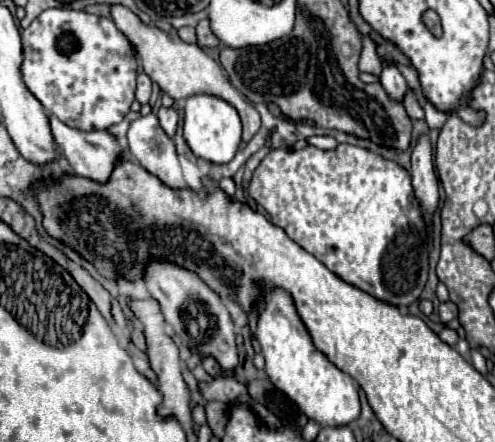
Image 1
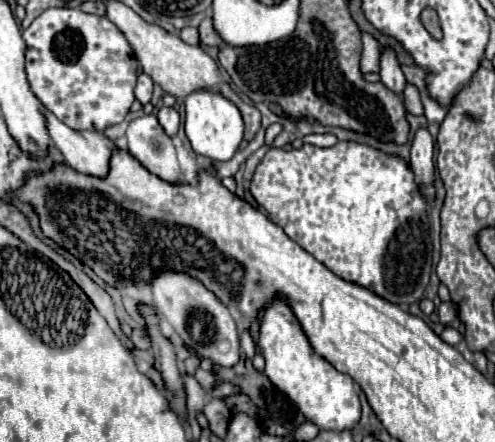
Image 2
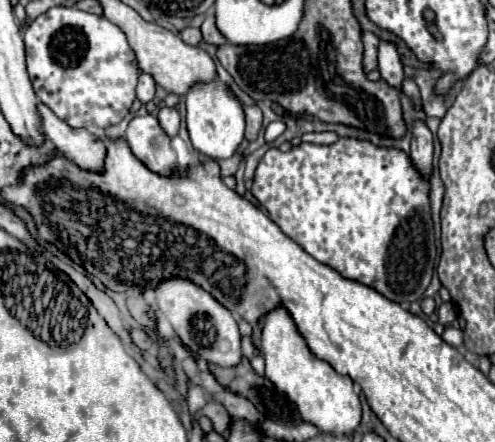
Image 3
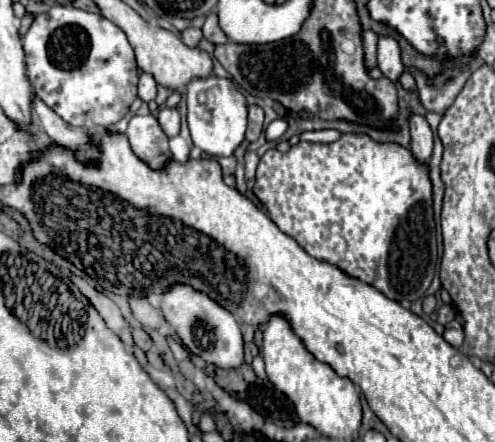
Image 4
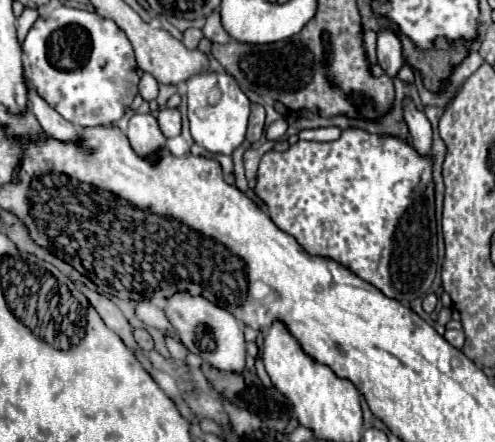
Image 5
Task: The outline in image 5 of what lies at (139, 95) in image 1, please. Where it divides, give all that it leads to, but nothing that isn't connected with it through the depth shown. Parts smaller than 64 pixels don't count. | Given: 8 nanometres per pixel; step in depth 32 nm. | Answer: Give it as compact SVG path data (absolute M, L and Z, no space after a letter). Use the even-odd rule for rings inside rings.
M144 74L142 78L140 78L140 96L146 100L146 102L150 102L150 100L156 100L156 96L158 96L158 80L152 76L152 74Z

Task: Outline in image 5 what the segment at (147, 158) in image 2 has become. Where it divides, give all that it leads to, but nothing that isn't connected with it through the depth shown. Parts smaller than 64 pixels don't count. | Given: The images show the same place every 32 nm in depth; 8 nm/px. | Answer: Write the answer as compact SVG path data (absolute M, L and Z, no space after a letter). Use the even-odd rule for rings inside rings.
M134 114L128 122L126 136L140 156L150 156L152 152L166 146L166 138L162 136L158 122L152 114Z

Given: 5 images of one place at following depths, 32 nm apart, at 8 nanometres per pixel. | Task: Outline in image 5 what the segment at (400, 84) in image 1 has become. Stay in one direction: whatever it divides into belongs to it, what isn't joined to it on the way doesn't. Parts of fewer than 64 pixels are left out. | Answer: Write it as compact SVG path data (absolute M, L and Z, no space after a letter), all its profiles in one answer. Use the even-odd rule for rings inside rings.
M390 28L378 32L378 62L388 76L396 76L402 66L402 44Z

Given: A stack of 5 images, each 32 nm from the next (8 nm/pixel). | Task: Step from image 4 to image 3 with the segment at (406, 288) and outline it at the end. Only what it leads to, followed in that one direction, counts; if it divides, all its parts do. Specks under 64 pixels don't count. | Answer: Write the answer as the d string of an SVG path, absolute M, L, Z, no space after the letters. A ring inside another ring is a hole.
M350 136L330 146L302 142L288 152L270 148L256 168L252 194L286 236L316 260L338 270L344 278L358 280L398 304L424 296L436 264L430 182L404 150L374 146L370 140Z

